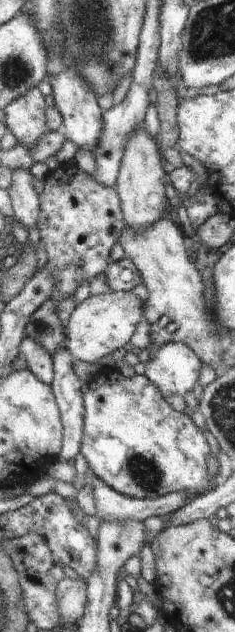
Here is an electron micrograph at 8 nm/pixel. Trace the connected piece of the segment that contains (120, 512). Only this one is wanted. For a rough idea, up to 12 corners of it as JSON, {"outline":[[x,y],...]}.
{"outline":[[90,470],[96,517],[168,516],[190,500],[184,492],[144,499],[114,491]]}

